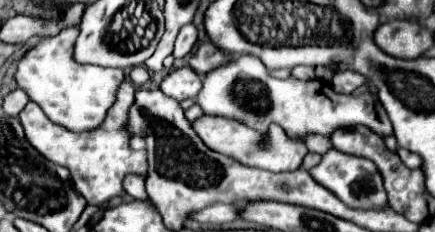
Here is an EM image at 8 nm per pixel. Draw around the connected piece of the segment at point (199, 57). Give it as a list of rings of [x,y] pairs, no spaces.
[[[204,42],[192,54],[188,64],[194,72],[198,72],[202,76],[202,74],[208,74],[212,68],[218,68],[220,64],[226,64],[228,60],[232,60],[232,56],[224,56],[224,52],[216,50],[212,42]]]

